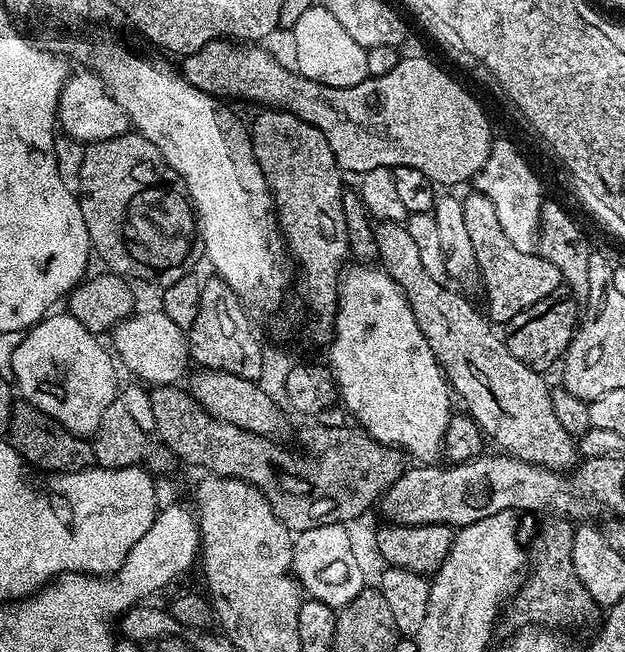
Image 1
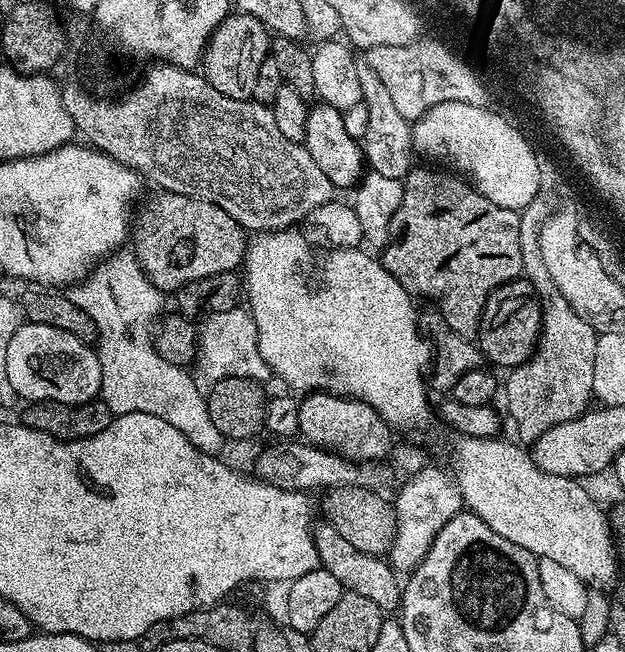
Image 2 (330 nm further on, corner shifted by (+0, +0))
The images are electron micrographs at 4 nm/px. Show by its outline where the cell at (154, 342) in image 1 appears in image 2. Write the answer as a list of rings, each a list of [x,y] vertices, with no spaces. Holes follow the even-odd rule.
[[[237,306],[203,317],[198,328],[195,363],[200,364],[201,370],[212,382],[224,380],[227,376],[250,378],[261,382],[269,379],[270,369],[266,358],[262,358],[262,350],[258,348],[258,330],[247,307]]]

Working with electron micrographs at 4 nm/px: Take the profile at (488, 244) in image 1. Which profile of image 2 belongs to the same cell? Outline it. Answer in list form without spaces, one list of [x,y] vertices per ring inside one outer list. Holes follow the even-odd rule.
[[[416,166],[404,177],[402,206],[398,206],[392,219],[388,243],[382,249],[382,263],[413,297],[429,296],[436,303],[433,304],[435,311],[444,317],[450,330],[472,338],[480,331],[480,315],[493,290],[517,279],[524,271],[520,212],[490,202],[490,198],[483,196],[467,179],[443,171]]]

